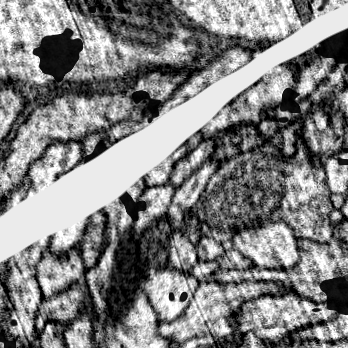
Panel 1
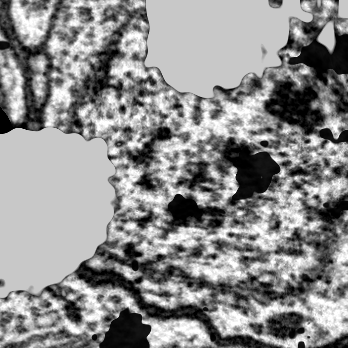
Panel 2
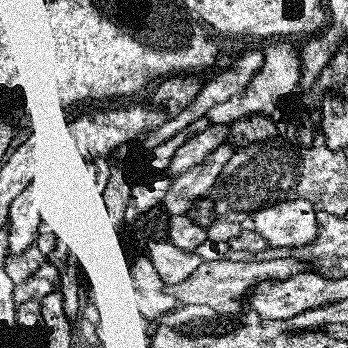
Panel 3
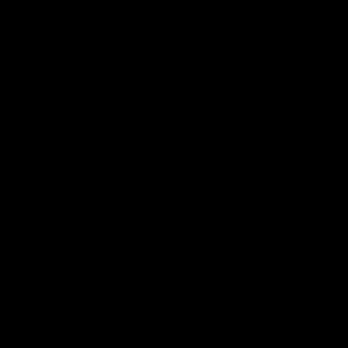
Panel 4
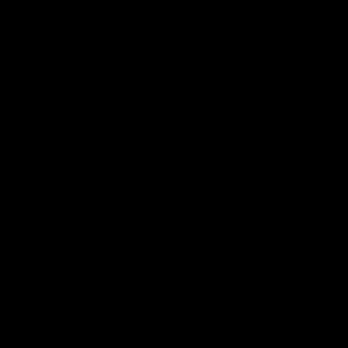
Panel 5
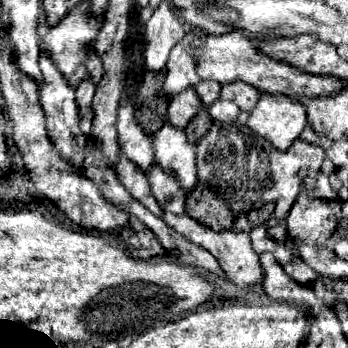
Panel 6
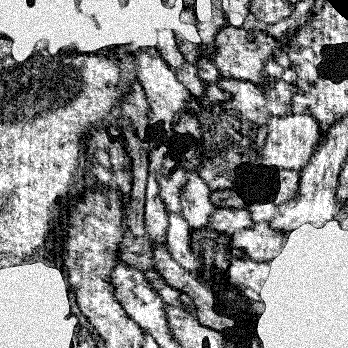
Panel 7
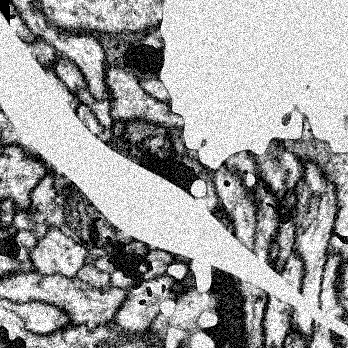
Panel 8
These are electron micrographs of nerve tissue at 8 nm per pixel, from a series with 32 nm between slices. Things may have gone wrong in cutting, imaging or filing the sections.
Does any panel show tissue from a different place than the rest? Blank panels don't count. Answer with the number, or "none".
2

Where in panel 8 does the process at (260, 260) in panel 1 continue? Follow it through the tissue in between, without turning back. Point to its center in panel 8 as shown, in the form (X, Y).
(60, 255)

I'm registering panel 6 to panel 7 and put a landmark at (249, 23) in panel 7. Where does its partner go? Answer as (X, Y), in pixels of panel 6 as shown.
(341, 228)

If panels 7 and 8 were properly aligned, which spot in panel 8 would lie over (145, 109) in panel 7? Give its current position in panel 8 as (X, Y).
(150, 92)

